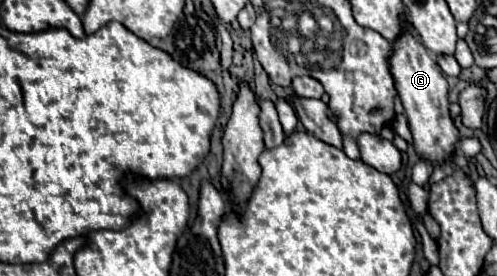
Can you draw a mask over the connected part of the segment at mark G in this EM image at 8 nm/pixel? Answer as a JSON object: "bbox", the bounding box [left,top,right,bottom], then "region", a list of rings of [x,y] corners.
{"bbox":[388,20,458,164],"region":[[[408,20],[402,22],[402,32],[392,42],[392,54],[388,58],[388,66],[394,78],[398,96],[402,100],[402,106],[406,110],[406,118],[408,118],[408,124],[414,136],[416,152],[438,164],[446,162],[458,144],[458,130],[454,128],[450,112],[448,112],[448,104],[450,104],[448,82],[442,76],[442,70],[436,64],[436,60],[422,46],[414,26]]]}

